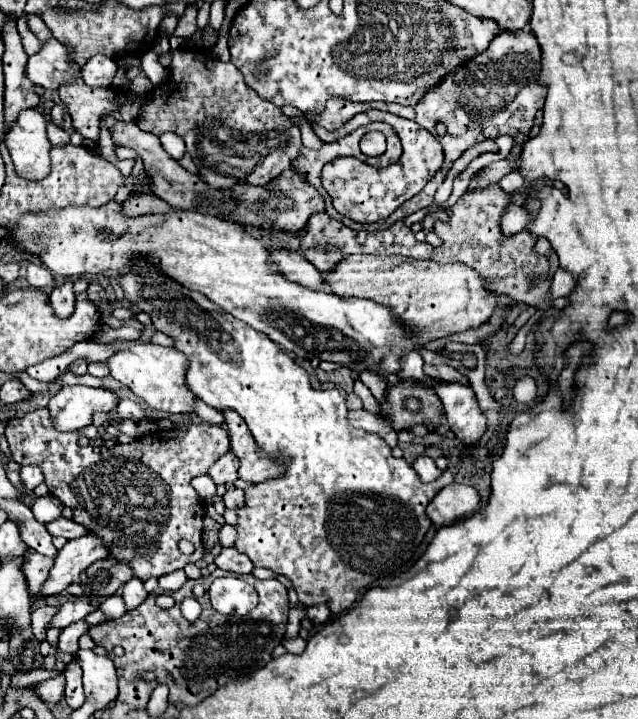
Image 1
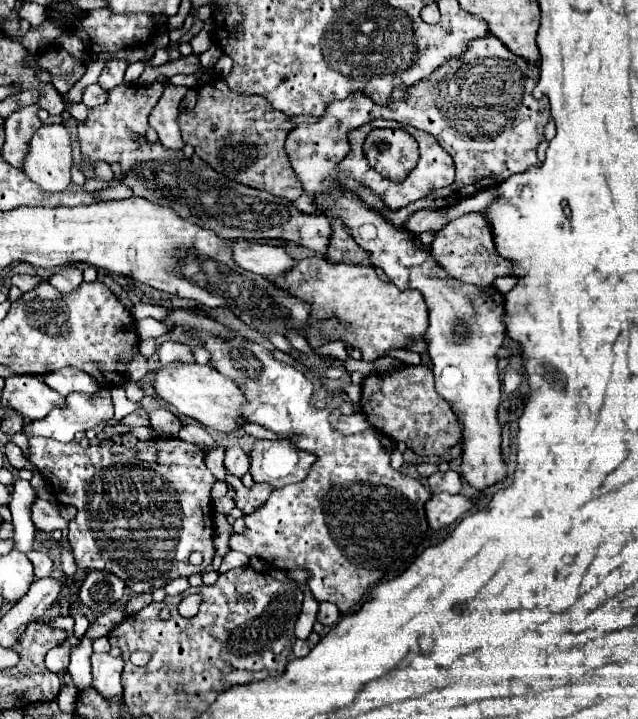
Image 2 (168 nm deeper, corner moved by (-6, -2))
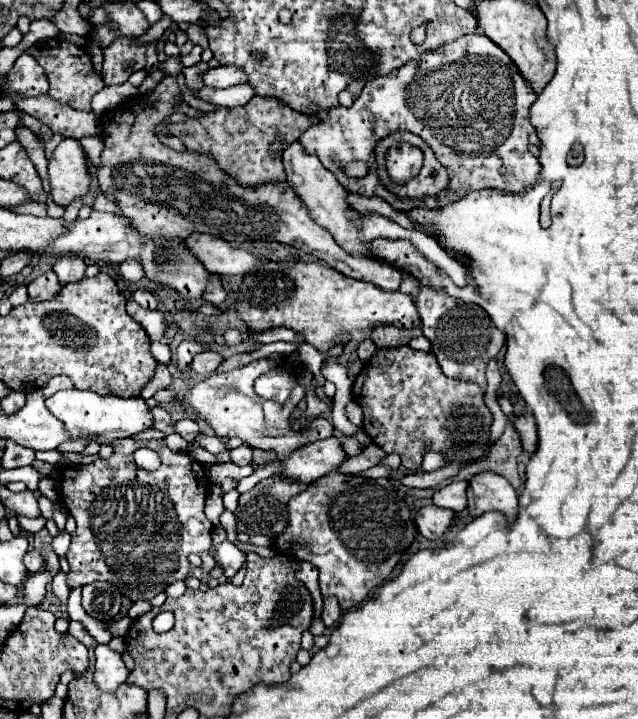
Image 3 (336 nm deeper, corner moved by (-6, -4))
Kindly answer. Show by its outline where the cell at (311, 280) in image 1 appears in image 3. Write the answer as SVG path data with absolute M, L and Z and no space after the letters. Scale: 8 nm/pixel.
M192 233L184 239L184 247L190 249L190 253L212 275L246 275L260 265L256 255L244 249L234 249L226 241L220 241L220 237L212 235Z

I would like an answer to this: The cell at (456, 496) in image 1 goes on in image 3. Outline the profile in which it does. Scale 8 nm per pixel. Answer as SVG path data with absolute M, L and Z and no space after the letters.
M426 505L420 509L420 515L416 513L414 521L422 537L426 539L438 539L444 535L448 525L452 523L454 513L448 509L440 509L436 505Z

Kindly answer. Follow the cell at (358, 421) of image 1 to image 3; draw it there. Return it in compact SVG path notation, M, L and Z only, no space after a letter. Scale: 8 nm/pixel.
M258 359L252 361L244 367L238 367L228 373L214 373L210 379L202 383L194 383L186 395L184 401L198 413L202 415L210 427L216 431L220 437L240 437L244 443L250 447L262 449L262 451L274 451L280 459L288 457L294 449L300 449L302 445L310 445L314 441L332 437L332 423L328 419L314 419L308 427L294 431L290 424L290 416L297 404L305 397L305 388L297 384L293 389L289 399L284 405L276 401L262 399L254 393L254 379L260 377L260 373L270 371L268 359Z

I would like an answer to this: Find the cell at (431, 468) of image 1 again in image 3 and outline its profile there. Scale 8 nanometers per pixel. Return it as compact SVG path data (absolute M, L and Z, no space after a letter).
M464 481L450 483L434 493L432 503L442 509L450 509L454 513L460 513L466 507L466 489L468 489L468 483L464 483Z

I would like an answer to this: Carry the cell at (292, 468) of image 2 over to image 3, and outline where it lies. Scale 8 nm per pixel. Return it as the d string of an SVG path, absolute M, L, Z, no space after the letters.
M328 437L324 441L294 451L288 459L282 461L282 465L286 469L284 473L286 477L310 483L338 469L344 461L346 461L346 453L342 449L340 439Z

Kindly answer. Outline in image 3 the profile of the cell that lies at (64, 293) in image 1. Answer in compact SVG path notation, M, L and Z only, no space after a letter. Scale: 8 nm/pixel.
M64 255L60 257L56 263L54 263L54 271L56 275L60 277L60 283L66 285L66 283L74 283L74 281L80 281L84 277L84 271L86 271L86 261L80 259L80 257L72 257L72 255Z

